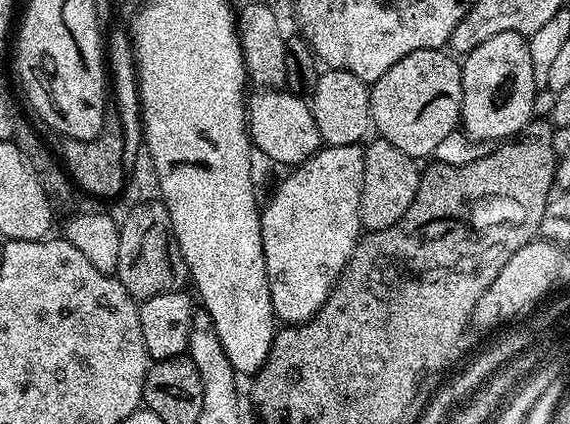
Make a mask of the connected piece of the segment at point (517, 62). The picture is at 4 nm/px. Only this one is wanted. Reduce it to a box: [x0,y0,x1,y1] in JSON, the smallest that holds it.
[460,31,539,143]

